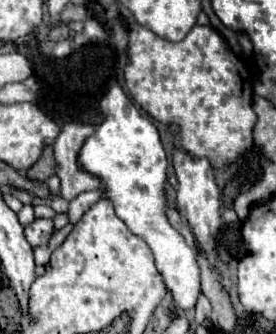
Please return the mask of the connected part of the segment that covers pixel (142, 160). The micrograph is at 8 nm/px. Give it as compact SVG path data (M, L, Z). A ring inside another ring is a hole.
M111 83L103 99L99 101L105 121L97 131L85 139L77 163L89 175L101 179L103 197L113 203L115 215L129 227L129 231L141 237L155 255L155 265L165 279L167 289L173 293L173 301L181 311L193 309L201 293L199 285L199 265L195 251L185 243L185 239L171 227L167 219L167 155L159 137L157 127L139 113L139 109L129 101L117 83Z

